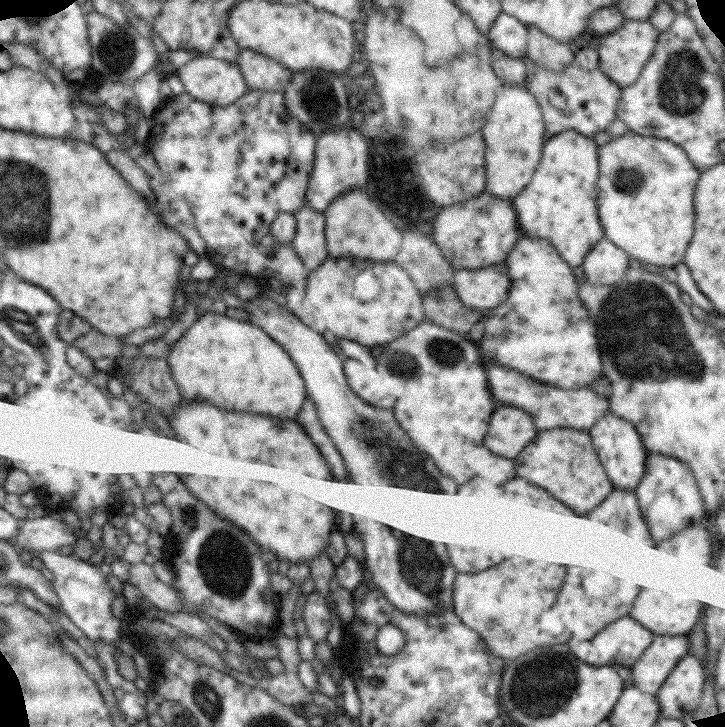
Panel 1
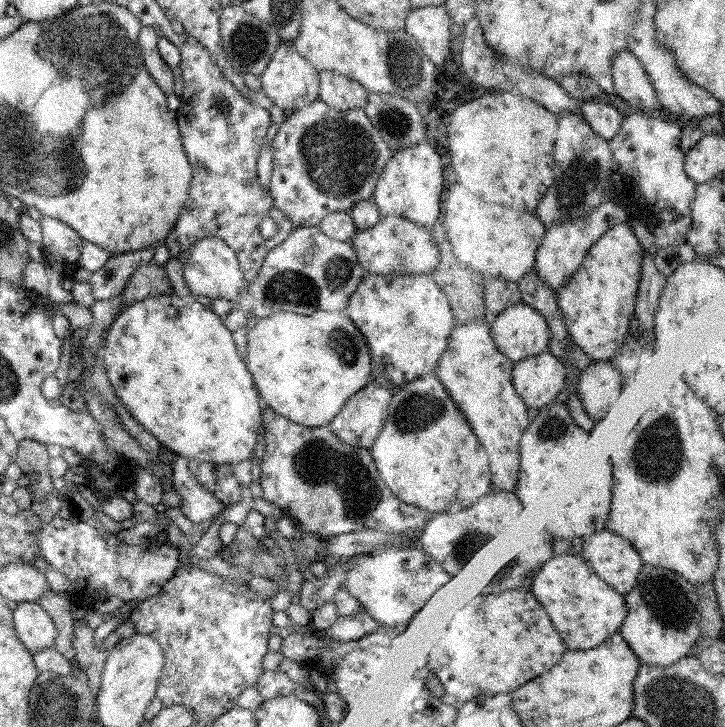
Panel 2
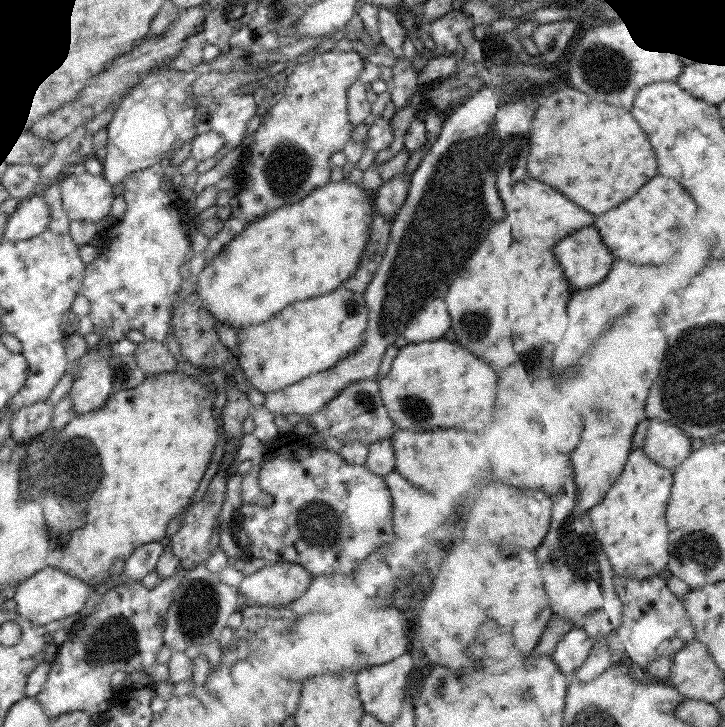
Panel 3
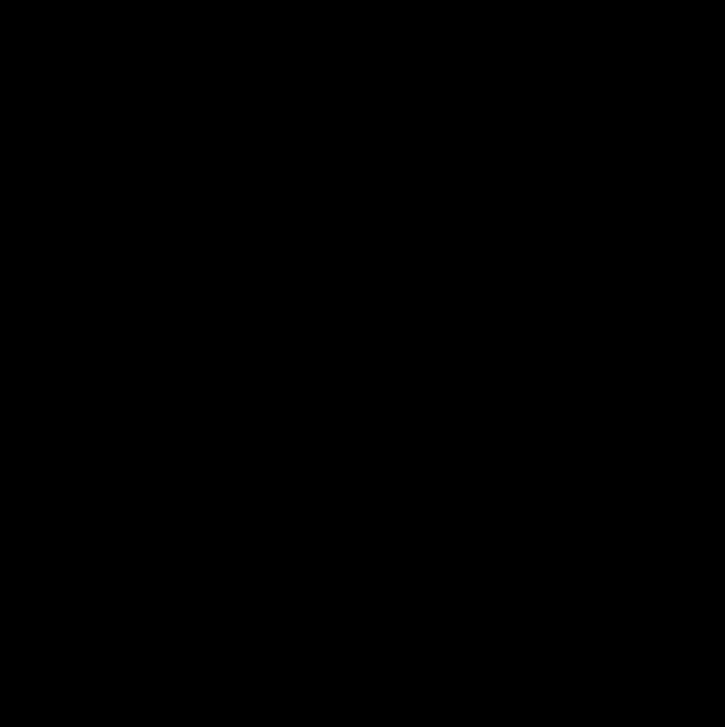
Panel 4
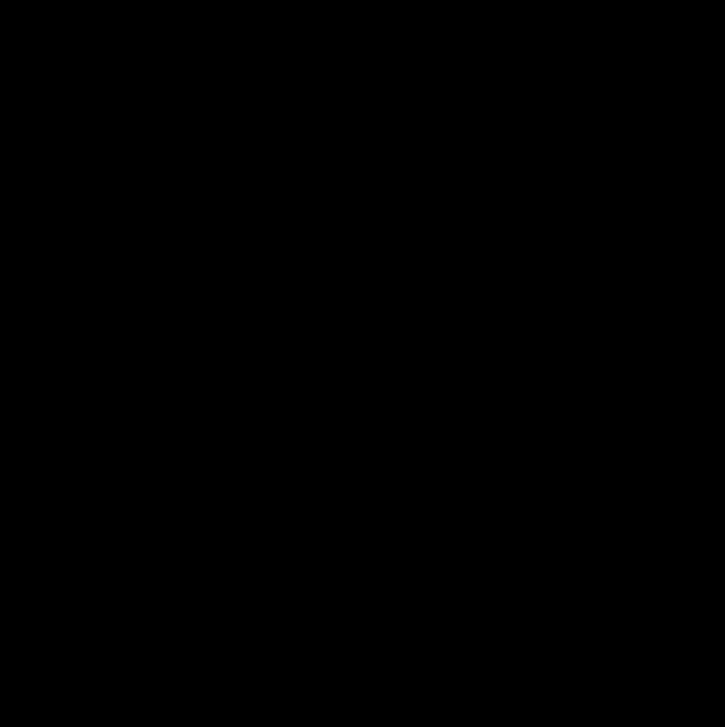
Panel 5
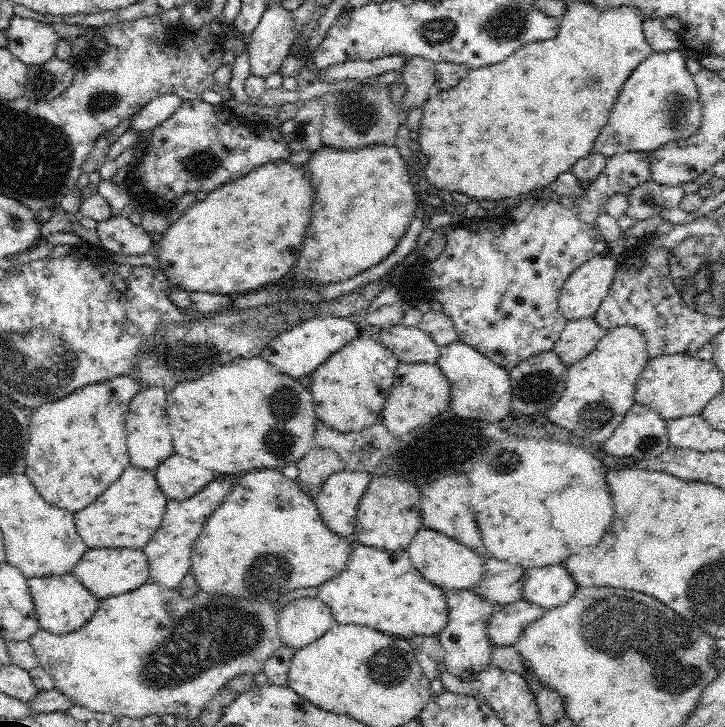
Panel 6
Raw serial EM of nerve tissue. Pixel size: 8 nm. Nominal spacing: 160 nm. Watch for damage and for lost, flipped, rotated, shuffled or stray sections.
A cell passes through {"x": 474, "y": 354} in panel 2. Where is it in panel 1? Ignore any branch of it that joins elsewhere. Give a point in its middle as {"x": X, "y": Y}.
{"x": 551, "y": 408}

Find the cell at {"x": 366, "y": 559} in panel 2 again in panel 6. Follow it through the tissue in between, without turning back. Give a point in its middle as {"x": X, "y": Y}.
{"x": 148, "y": 439}

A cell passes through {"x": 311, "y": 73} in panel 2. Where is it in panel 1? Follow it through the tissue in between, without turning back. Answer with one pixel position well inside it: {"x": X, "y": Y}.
{"x": 211, "y": 80}

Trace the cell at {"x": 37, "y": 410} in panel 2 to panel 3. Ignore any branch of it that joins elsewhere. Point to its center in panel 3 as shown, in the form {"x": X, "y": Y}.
{"x": 35, "y": 281}

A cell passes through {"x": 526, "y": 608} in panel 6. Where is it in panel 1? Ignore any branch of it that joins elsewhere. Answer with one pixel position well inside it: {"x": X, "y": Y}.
{"x": 542, "y": 49}

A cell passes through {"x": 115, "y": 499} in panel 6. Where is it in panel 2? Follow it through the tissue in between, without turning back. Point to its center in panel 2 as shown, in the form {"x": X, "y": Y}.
{"x": 585, "y": 610}

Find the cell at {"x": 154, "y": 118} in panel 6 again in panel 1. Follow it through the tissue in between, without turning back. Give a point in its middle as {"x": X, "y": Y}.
{"x": 142, "y": 576}

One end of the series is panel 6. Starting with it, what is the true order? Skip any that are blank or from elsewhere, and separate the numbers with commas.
6, 1, 3, 2

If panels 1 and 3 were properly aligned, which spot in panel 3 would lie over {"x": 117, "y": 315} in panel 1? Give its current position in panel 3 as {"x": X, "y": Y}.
{"x": 168, "y": 387}

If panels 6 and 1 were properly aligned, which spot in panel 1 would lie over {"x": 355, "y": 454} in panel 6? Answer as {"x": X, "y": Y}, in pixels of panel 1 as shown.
{"x": 434, "y": 289}

